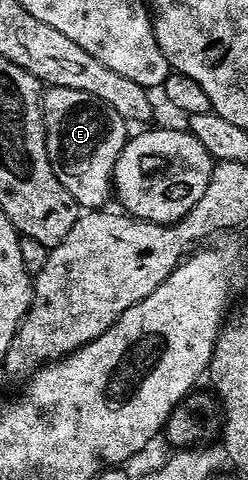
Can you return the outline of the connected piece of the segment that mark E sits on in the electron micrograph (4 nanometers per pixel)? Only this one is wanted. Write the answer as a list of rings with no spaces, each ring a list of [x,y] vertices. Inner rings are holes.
[[[50,86],[41,95],[47,156],[59,184],[71,192],[78,207],[97,212],[113,194],[113,169],[127,141],[127,121],[103,100],[75,88]]]

